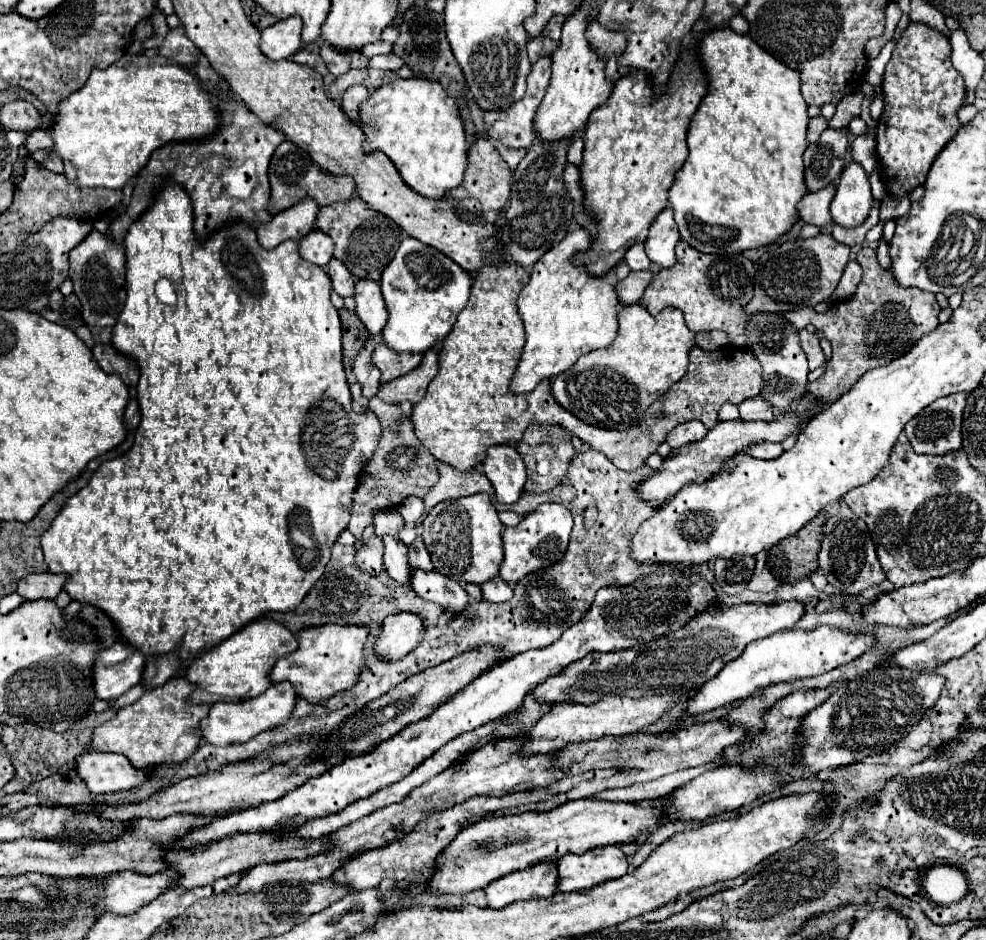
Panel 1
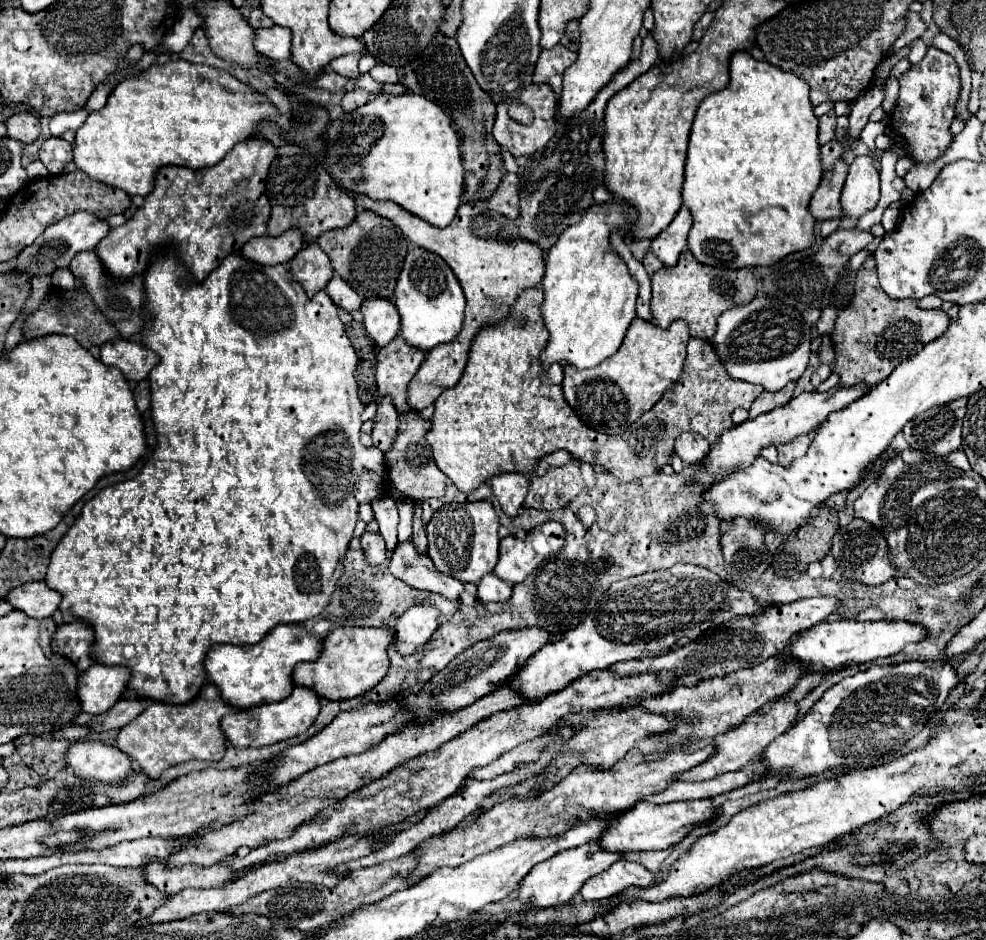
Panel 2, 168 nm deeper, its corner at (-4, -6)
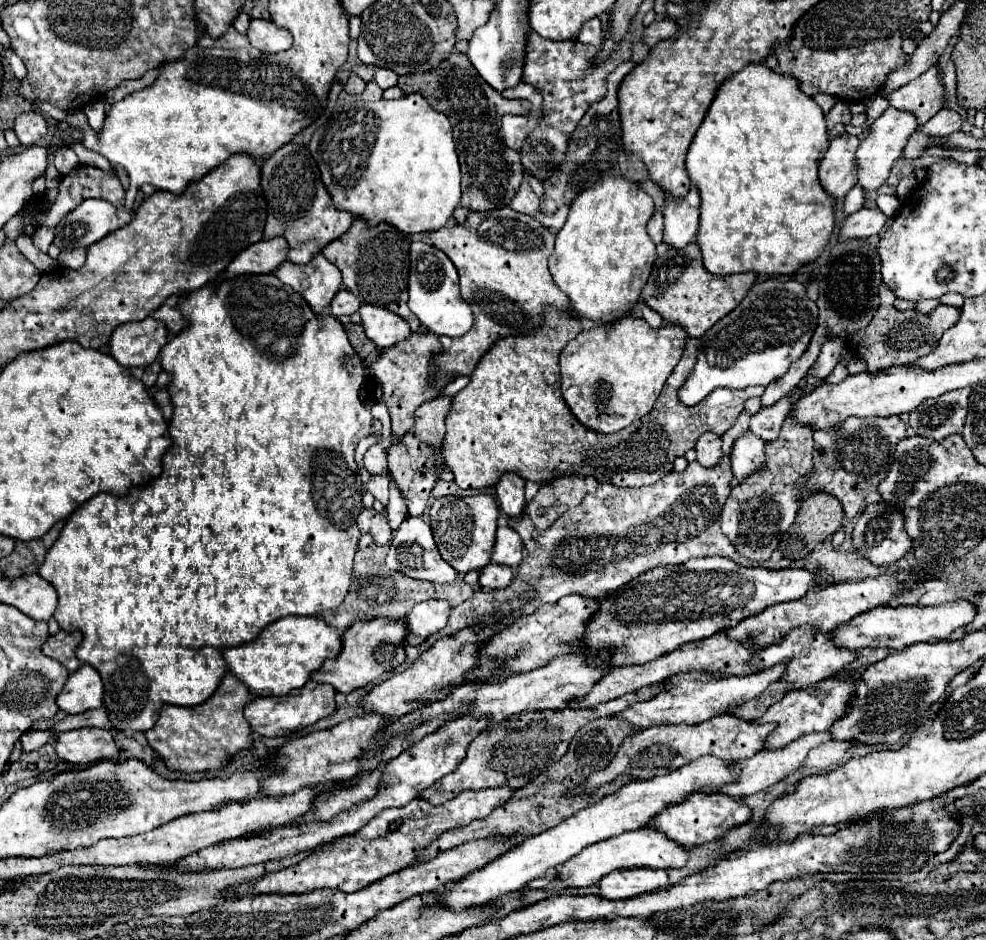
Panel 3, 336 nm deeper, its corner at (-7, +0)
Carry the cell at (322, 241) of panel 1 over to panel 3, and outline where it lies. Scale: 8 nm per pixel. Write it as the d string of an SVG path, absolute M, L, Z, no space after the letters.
M316 254L308 264L292 264L286 260L276 270L276 276L300 292L318 314L324 312L342 286L338 266L324 258L324 254Z

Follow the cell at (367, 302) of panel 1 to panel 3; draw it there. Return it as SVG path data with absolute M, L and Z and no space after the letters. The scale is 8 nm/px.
M362 304L360 316L362 316L366 336L380 348L394 346L396 342L408 338L408 334L410 334L408 322L404 318L400 318L398 314L386 310L384 306Z

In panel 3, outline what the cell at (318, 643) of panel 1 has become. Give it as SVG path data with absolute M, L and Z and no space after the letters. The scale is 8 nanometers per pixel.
M374 618L374 620L360 620L354 622L342 634L342 650L336 658L330 658L322 664L320 670L312 672L312 680L330 684L340 694L350 694L356 688L374 682L384 672L398 668L404 662L404 638L406 638L406 624L404 620L390 620L390 618Z

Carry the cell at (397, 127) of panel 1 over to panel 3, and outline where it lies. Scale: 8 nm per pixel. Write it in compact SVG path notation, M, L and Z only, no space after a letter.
M408 94L398 100L364 102L354 100L332 112L332 120L316 128L308 144L312 158L322 172L322 182L332 196L338 210L348 210L354 216L376 224L380 220L392 222L404 234L432 232L448 224L454 208L460 202L460 164L452 126L448 118L434 110L420 94Z

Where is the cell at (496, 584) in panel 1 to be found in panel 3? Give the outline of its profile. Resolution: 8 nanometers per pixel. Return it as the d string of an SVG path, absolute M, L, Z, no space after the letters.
M490 562L488 566L484 566L480 570L480 586L484 590L498 590L498 588L506 588L512 580L512 568L508 566L496 566L494 562Z

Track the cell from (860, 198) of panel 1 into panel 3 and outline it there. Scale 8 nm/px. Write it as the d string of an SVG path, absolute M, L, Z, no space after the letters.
M888 108L870 128L868 136L862 140L862 144L856 150L856 174L858 174L858 184L864 188L864 192L872 192L878 190L886 178L890 176L890 170L894 166L894 162L902 156L902 150L906 146L908 136L916 130L916 118L908 112L900 112L900 110L892 110Z

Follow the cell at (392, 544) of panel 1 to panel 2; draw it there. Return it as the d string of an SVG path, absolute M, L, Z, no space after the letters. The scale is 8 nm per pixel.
M381 494L379 498L375 498L371 502L373 506L373 514L375 514L375 520L379 522L379 532L381 536L385 538L385 544L389 550L393 550L397 546L397 522L399 522L399 516L397 516L397 506L395 502L391 500L389 494Z

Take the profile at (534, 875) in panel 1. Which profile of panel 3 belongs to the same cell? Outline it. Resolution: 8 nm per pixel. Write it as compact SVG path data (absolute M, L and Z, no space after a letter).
M644 828L634 830L628 834L620 834L616 838L606 838L604 842L596 842L592 846L586 846L576 858L570 858L568 862L562 862L556 866L558 880L566 884L566 888L586 888L594 886L604 874L610 874L614 870L624 868L682 868L686 864L686 852L684 846L664 838L664 834Z

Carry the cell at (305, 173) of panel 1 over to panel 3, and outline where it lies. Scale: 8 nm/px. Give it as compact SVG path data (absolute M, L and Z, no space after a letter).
M288 142L262 162L262 190L268 204L264 238L284 236L290 244L288 260L296 264L306 264L328 242L342 236L354 220L350 212L340 212L332 204L332 198L322 184L320 170L302 144Z

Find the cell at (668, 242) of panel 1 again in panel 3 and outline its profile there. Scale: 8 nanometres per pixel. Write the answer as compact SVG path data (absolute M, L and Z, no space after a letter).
M692 186L690 192L682 200L666 200L664 208L664 238L662 242L670 248L682 250L698 232L698 206L700 196L698 190Z

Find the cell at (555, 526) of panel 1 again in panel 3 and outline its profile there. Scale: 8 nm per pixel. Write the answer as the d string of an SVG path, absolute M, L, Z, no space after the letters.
M498 528L492 562L516 568L522 562L522 540L512 528Z

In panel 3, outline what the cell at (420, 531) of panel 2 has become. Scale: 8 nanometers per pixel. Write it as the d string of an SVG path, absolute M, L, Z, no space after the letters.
M411 432L407 433L404 438L392 436L392 442L390 442L386 454L388 454L388 468L390 468L398 488L402 490L402 496L408 502L410 514L412 516L422 514L428 504L430 490L436 484L436 464L443 464L443 458L436 458L432 447L420 442Z

